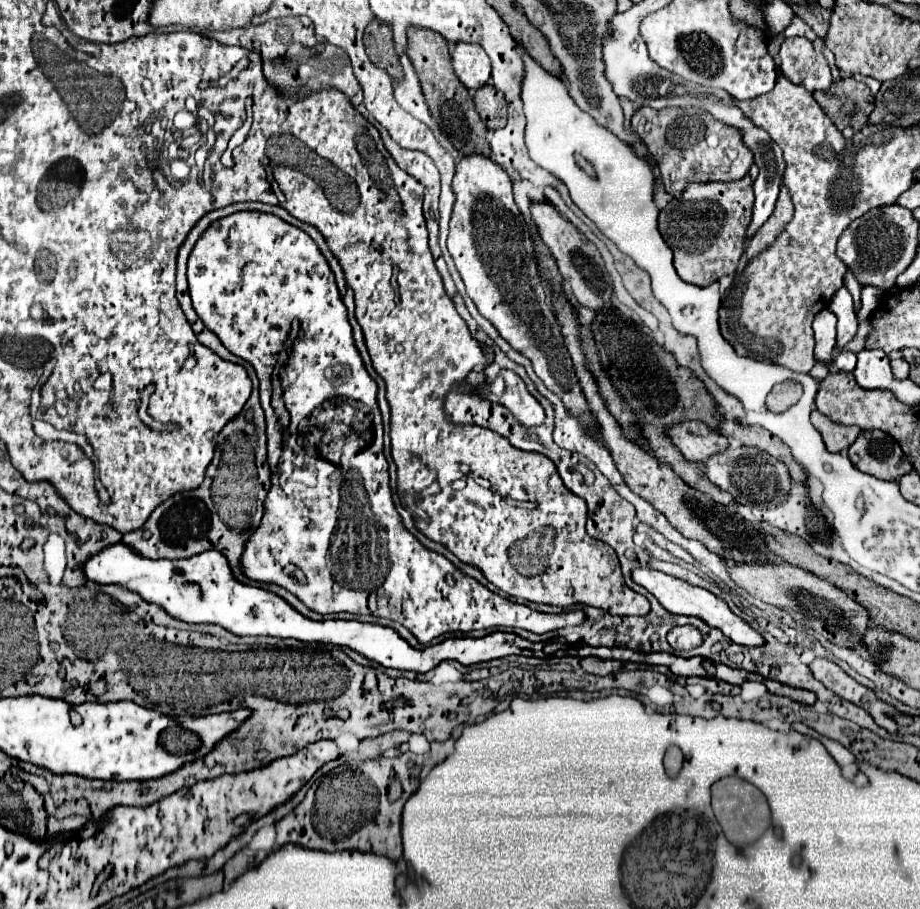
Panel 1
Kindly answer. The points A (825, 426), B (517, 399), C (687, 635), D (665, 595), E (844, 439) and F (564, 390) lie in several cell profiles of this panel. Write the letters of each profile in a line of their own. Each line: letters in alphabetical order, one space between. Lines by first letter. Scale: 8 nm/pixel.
A E
B
C
D
F

